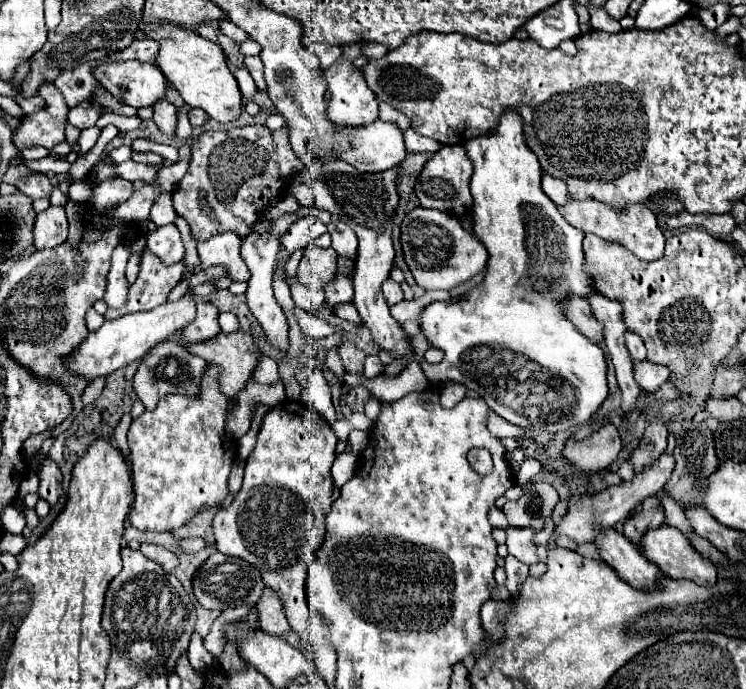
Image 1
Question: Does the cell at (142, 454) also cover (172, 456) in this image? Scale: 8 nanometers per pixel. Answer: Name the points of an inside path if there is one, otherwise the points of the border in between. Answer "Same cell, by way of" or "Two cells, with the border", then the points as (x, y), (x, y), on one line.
Same cell, by way of (146, 459), (158, 457)

